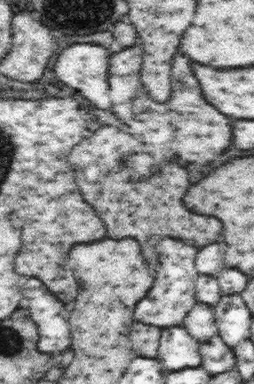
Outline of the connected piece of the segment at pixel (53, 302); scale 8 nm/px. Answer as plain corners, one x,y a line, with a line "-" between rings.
29,278
23,286
25,296
29,298
29,310
38,326
38,350
51,354
60,354
71,346
69,330
69,312
63,302
59,302
39,280

